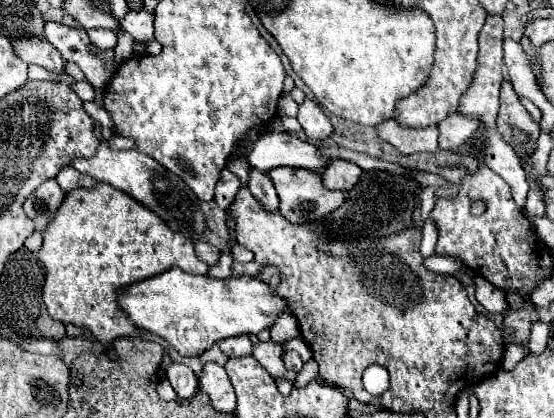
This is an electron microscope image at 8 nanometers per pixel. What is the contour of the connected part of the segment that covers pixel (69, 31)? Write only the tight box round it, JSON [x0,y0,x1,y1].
[45,22,111,86]

